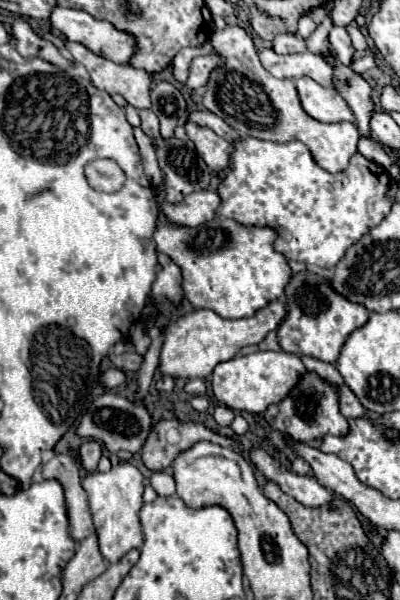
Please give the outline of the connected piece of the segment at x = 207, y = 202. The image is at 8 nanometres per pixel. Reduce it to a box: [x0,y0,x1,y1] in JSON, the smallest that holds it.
[159,191,219,227]

